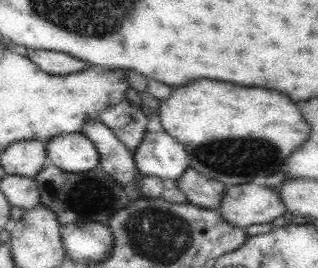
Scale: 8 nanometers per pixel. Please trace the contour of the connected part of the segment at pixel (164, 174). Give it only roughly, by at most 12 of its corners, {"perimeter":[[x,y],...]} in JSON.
{"perimeter":[[165,130],[146,132],[136,168],[175,182],[190,167]]}

